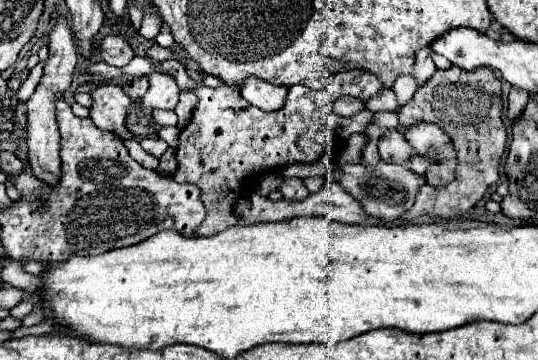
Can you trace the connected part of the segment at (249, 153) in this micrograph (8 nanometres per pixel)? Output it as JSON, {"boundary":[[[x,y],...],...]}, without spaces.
{"boundary":[[[177,59],[157,63],[153,71],[173,75],[173,79],[179,83],[179,91],[193,91],[197,97],[193,117],[181,131],[177,149],[179,167],[173,175],[177,183],[193,183],[201,189],[201,201],[207,209],[207,215],[197,227],[197,237],[209,237],[237,223],[245,223],[233,213],[233,205],[241,195],[241,185],[251,183],[247,179],[269,171],[279,171],[293,163],[313,163],[325,153],[339,151],[353,133],[363,133],[371,123],[373,113],[363,109],[351,117],[341,117],[333,111],[333,103],[343,95],[367,101],[383,89],[373,73],[357,69],[341,71],[321,91],[313,91],[303,85],[289,87],[285,107],[275,113],[265,113],[251,103],[245,103],[239,89],[235,87],[225,83],[217,89],[197,85],[189,75],[185,75],[185,67]]]}

